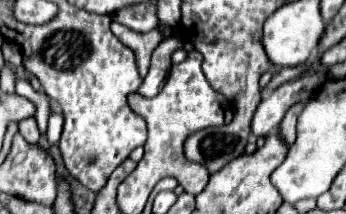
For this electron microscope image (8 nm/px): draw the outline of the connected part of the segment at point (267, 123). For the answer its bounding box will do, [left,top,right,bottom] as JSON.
[252,72,324,136]

